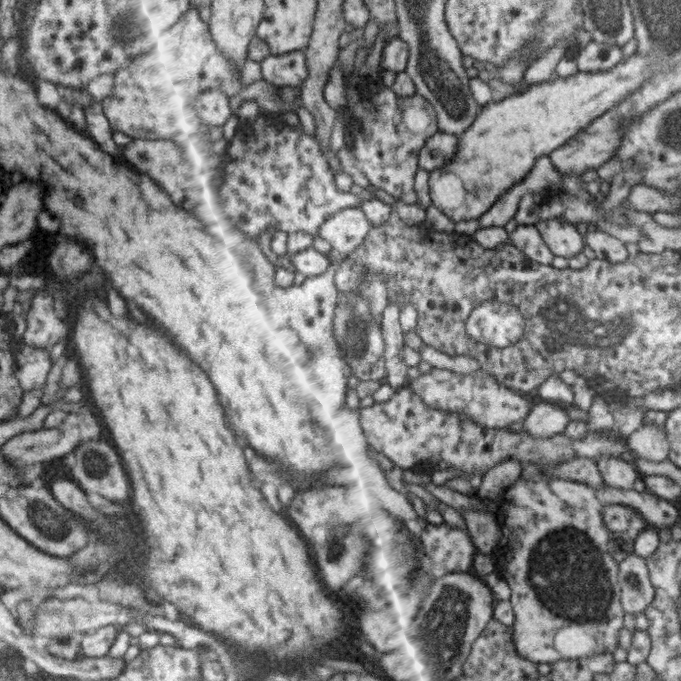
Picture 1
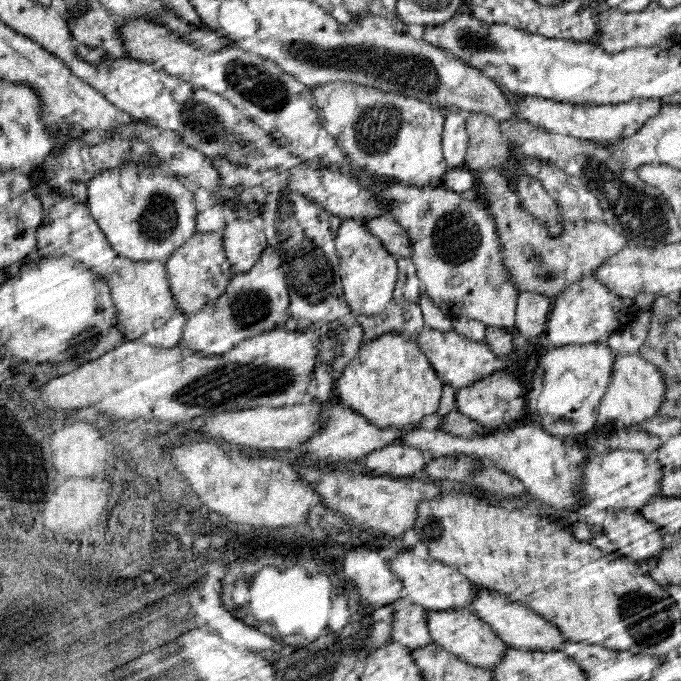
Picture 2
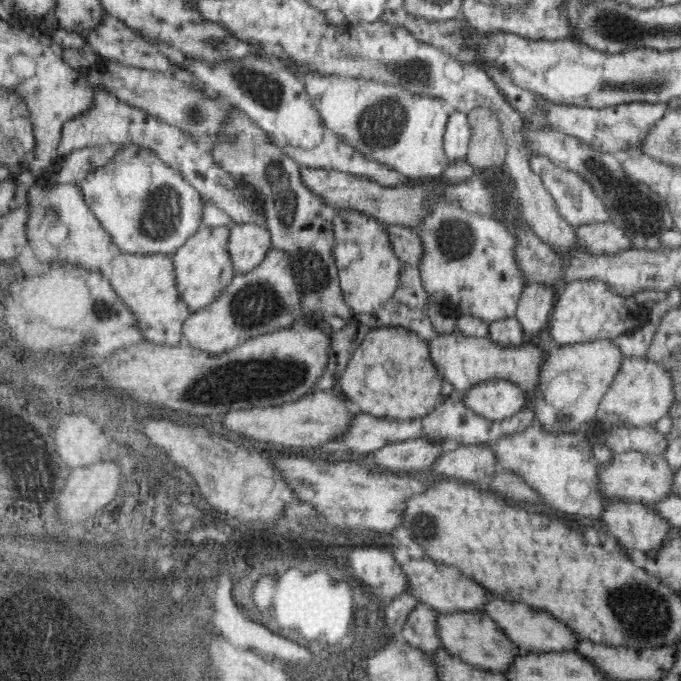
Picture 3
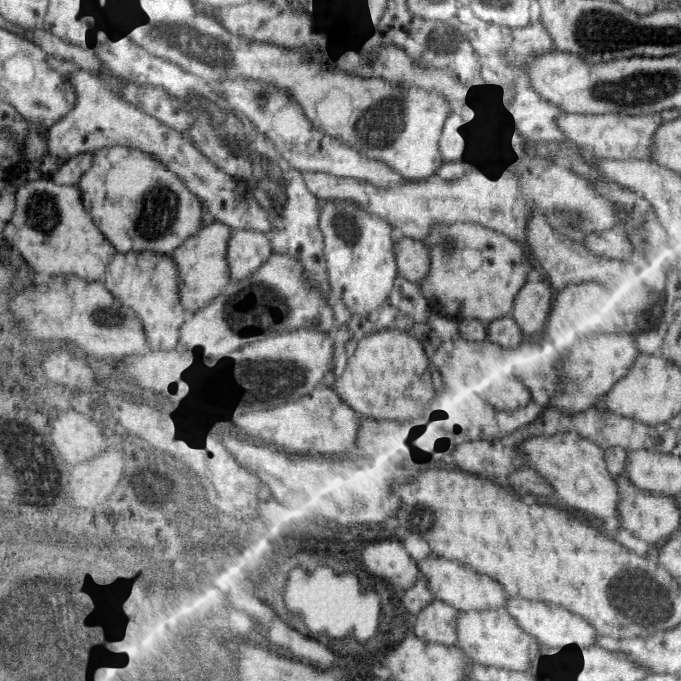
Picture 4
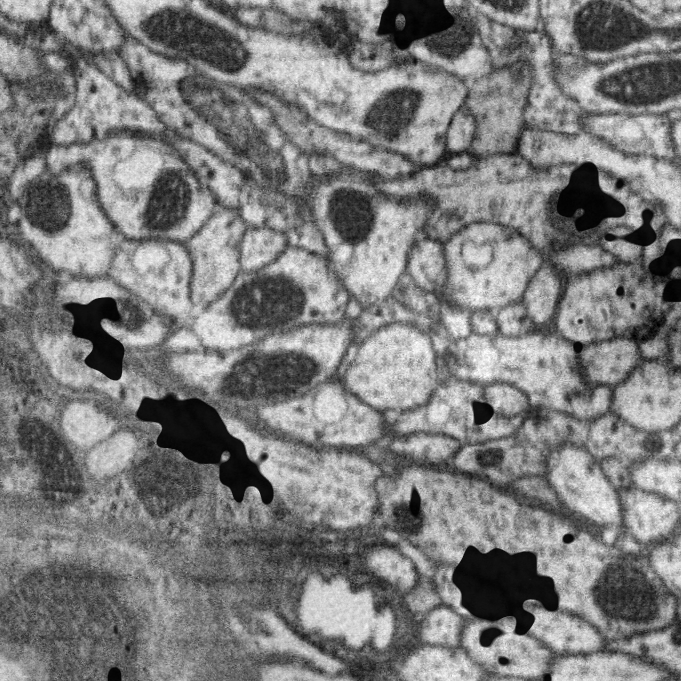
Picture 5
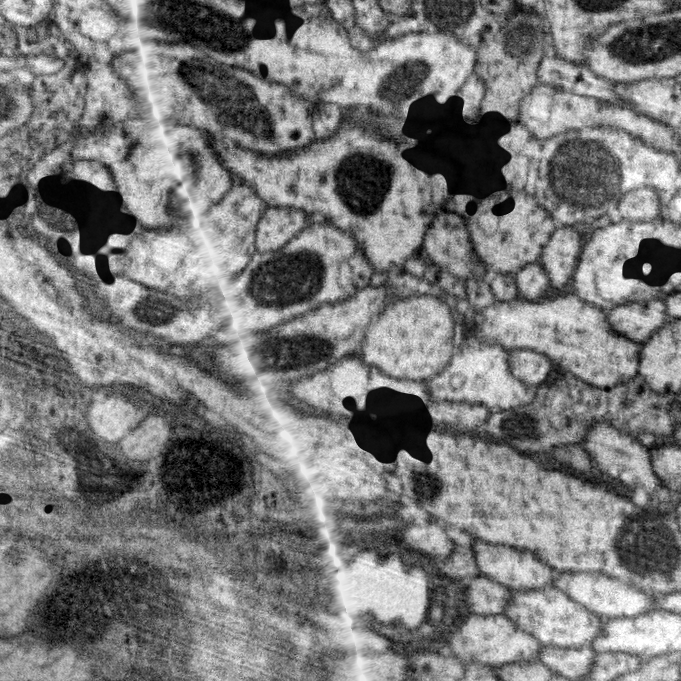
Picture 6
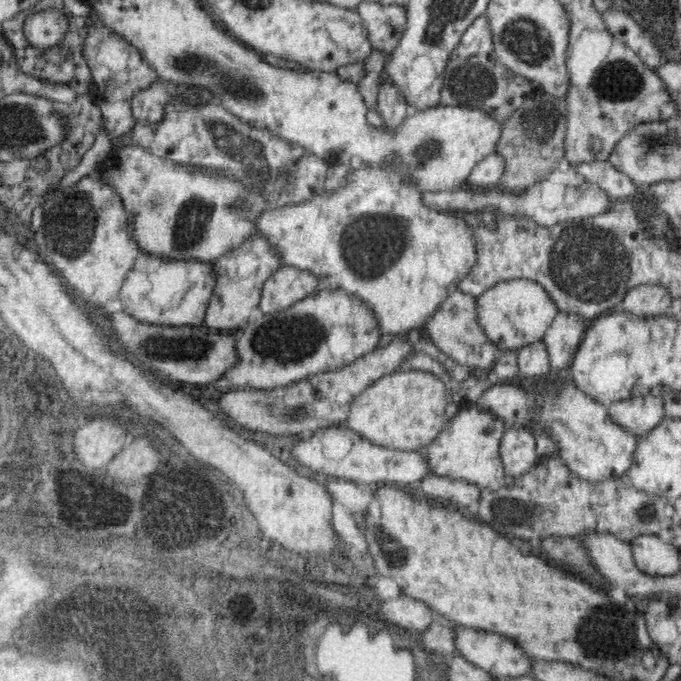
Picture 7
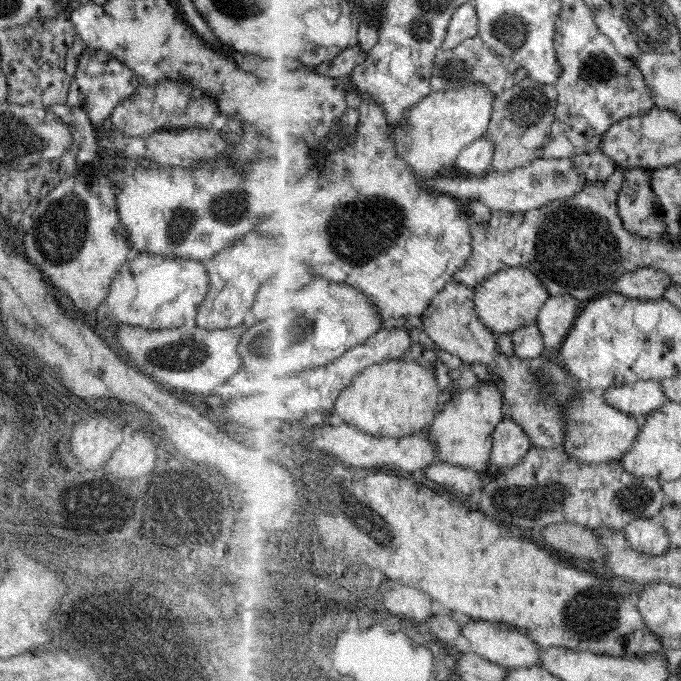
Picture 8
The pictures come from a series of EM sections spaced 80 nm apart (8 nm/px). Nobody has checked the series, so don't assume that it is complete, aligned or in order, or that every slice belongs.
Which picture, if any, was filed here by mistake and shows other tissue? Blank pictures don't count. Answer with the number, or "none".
1

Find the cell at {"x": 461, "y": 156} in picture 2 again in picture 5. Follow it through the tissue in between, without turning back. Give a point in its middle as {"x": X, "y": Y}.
{"x": 460, "y": 135}

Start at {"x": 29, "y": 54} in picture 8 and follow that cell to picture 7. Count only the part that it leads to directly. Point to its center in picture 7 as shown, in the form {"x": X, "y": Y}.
{"x": 63, "y": 64}

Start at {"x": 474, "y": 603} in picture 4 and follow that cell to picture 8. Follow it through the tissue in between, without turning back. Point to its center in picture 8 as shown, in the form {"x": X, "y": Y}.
{"x": 499, "y": 643}

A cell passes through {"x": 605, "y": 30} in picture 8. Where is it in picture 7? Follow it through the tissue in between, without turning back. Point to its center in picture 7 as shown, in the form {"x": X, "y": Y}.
{"x": 621, "y": 25}

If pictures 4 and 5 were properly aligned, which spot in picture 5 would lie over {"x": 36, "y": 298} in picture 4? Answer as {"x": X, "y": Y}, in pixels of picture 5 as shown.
{"x": 42, "y": 293}

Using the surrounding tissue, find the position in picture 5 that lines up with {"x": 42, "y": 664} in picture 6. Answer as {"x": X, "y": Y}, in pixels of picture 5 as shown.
{"x": 5, "y": 660}

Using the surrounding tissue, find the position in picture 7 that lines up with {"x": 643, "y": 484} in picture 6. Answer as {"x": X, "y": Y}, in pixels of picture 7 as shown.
{"x": 617, "y": 580}

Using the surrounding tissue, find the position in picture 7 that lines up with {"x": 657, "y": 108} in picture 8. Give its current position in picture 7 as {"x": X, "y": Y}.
{"x": 673, "y": 123}

